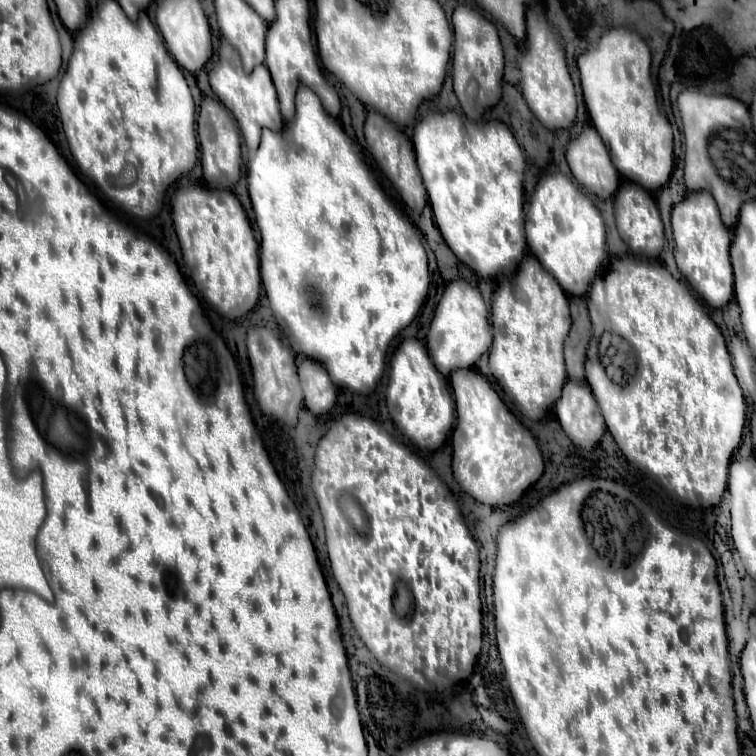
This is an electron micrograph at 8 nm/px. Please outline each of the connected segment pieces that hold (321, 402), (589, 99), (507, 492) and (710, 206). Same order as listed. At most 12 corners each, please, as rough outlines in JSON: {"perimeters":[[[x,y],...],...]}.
{"perimeters":[[[310,359],[298,375],[304,407],[324,415],[334,407],[336,387]],[[610,29],[578,57],[590,121],[646,191],[674,167],[648,45]],[[454,371],[454,479],[516,503],[544,471],[532,433],[478,371]],[[714,197],[672,211],[678,271],[710,307],[734,293]]]}

